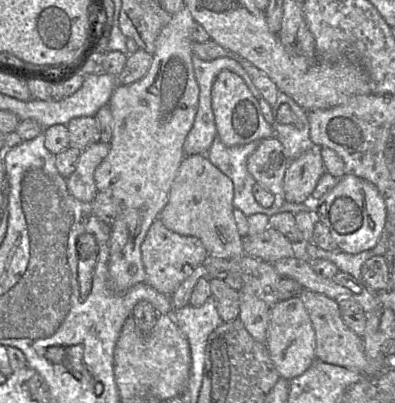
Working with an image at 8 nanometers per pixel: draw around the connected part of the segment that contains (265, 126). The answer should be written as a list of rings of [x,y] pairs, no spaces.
[[[222,70],[216,76],[211,90],[211,105],[217,135],[226,146],[243,145],[255,140],[275,137],[272,124],[265,120],[259,102],[252,95],[244,80],[236,73]]]

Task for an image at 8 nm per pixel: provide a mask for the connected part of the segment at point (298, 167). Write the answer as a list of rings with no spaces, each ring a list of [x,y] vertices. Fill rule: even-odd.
[[[319,147],[290,161],[283,180],[284,201],[296,204],[309,201],[325,172]]]

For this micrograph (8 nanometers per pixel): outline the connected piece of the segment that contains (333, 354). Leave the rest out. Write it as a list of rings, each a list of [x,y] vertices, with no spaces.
[[[304,288],[298,296],[302,300],[315,330],[316,358],[328,364],[362,372],[366,376],[368,361],[364,352],[364,340],[345,324],[338,301]]]

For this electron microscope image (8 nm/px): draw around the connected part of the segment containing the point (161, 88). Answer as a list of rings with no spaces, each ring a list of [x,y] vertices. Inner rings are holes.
[[[184,6],[172,15],[171,20],[159,33],[152,63],[147,73],[139,80],[113,90],[108,101],[112,115],[112,137],[110,150],[94,172],[98,192],[111,192],[121,203],[121,213],[111,225],[109,275],[111,289],[116,294],[124,294],[138,283],[147,283],[141,245],[145,236],[169,200],[170,189],[183,160],[183,144],[193,125],[199,102],[199,86],[192,64],[193,42],[191,29],[194,19]]]

